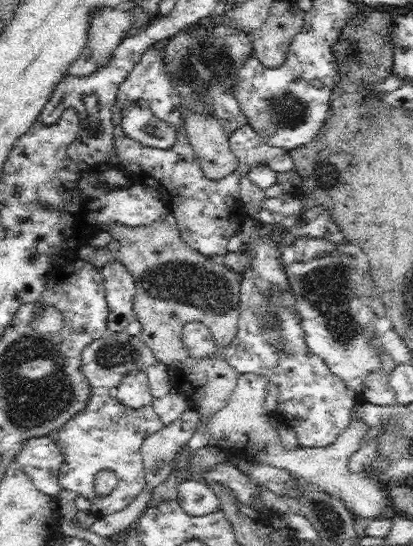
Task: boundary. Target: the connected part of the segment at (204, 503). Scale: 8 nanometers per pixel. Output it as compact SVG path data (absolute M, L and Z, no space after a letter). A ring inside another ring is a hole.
M190 479L175 486L178 504L188 516L205 516L219 509L219 497L206 482Z

